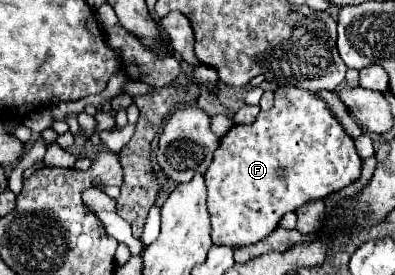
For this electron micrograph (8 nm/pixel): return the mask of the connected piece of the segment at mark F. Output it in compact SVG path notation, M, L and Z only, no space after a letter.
M277 87L275 89L275 105L269 109L269 111L261 111L255 119L255 123L251 125L233 125L229 129L229 133L225 137L221 137L219 141L219 147L213 155L213 161L205 173L205 181L207 181L207 187L209 187L209 213L211 213L211 221L213 221L213 243L215 245L227 245L231 249L235 247L245 247L245 245L255 245L259 243L261 239L265 239L281 221L281 217L287 213L287 211L295 211L299 209L301 205L313 201L313 199L325 199L329 193L333 191L339 191L343 189L345 185L353 183L357 177L361 175L361 157L357 155L357 149L355 149L355 141L351 135L347 135L347 131L343 129L343 125L337 121L335 113L329 109L329 105L317 97L315 93L311 91L301 91L299 87Z

